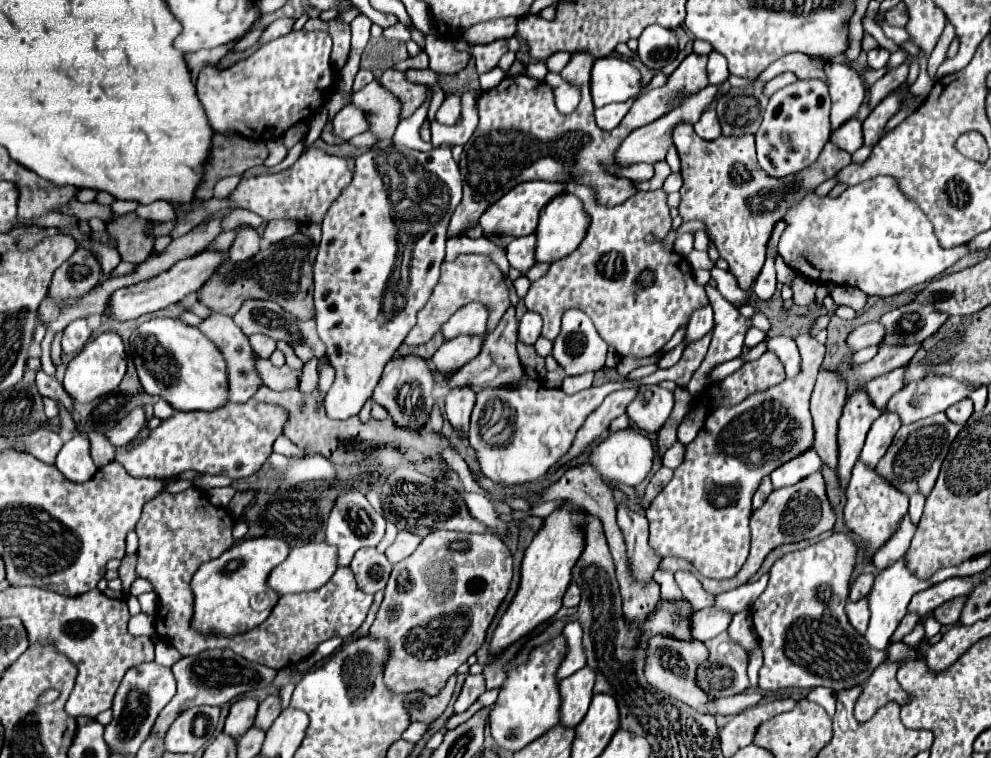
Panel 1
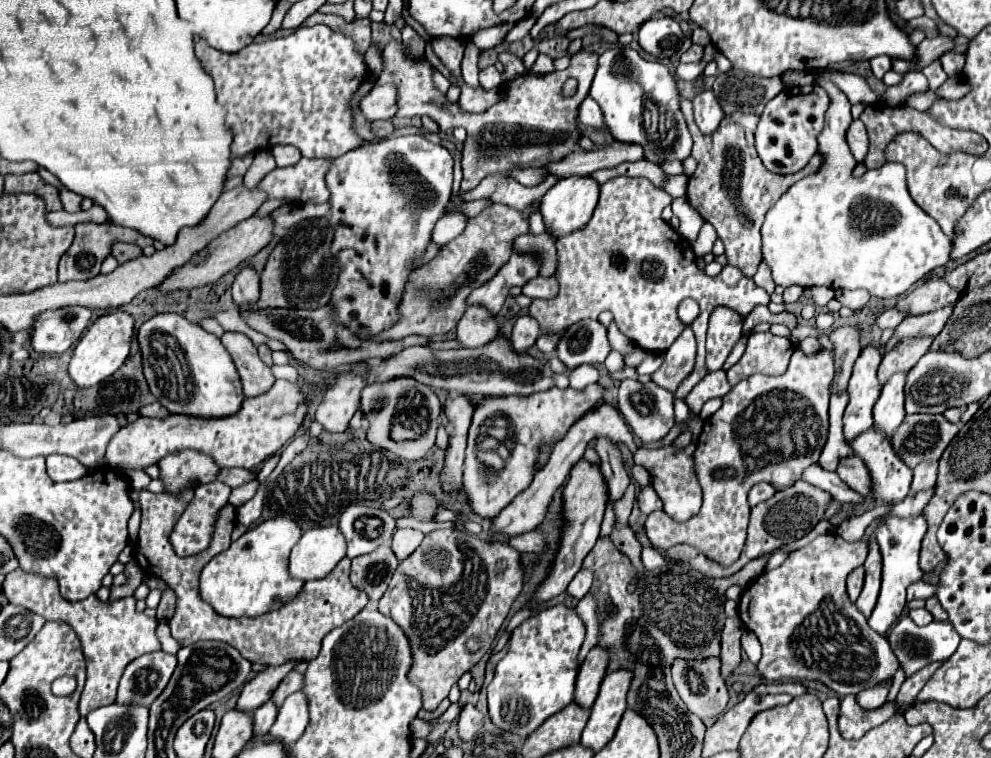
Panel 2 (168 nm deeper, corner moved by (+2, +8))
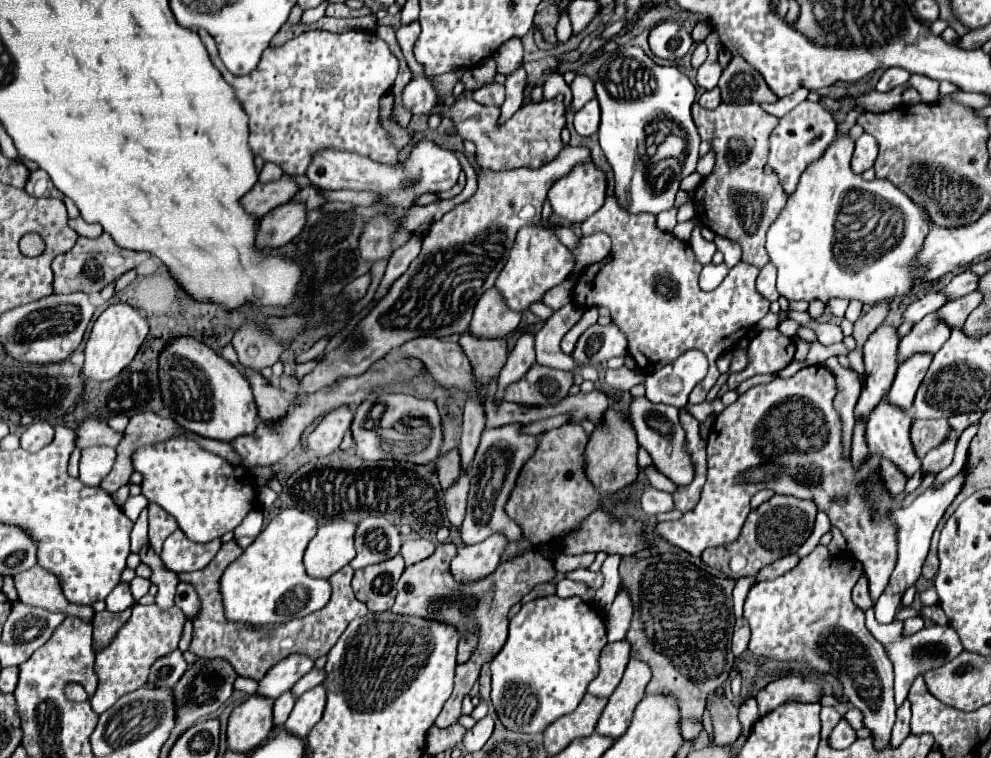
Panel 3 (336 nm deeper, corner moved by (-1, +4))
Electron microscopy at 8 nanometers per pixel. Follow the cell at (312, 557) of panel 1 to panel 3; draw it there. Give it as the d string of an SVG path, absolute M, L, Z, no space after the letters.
M329 522L321 526L303 556L307 574L311 578L329 578L347 566L355 556L353 534L353 522Z

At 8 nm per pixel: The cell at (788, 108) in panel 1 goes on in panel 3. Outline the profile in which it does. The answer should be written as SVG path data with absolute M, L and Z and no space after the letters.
M805 100L799 106L795 106L789 114L779 118L779 124L769 136L769 166L779 176L785 192L789 194L795 192L799 176L805 172L805 168L811 162L815 162L821 156L821 150L829 146L835 134L837 134L837 124L833 120L833 114L825 110L819 102Z

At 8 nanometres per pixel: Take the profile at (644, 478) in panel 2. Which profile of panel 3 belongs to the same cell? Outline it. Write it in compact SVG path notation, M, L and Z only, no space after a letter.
M645 486L641 490L641 506L645 514L659 514L659 512L667 512L673 508L673 498L669 492L661 492L653 486Z

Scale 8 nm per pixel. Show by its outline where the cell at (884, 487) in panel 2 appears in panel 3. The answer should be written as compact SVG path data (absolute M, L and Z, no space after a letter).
M883 398L877 410L869 416L865 428L869 452L891 460L907 478L921 468L921 462L909 442L911 422L913 418L907 412L893 408L887 398Z

